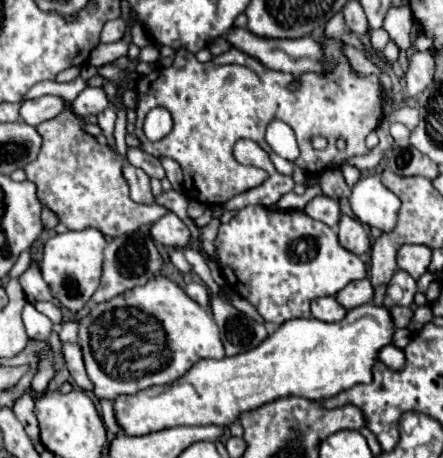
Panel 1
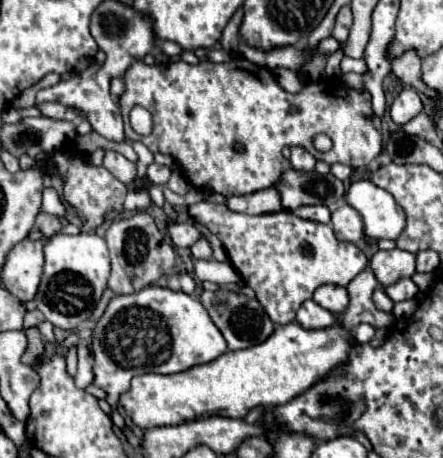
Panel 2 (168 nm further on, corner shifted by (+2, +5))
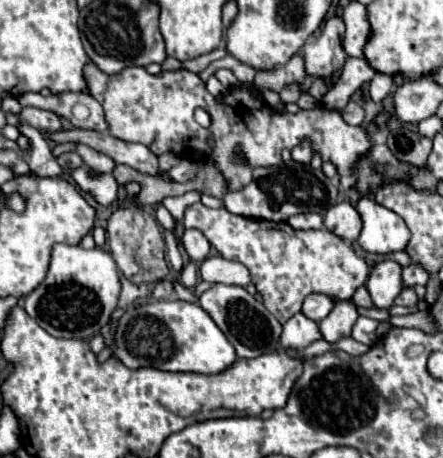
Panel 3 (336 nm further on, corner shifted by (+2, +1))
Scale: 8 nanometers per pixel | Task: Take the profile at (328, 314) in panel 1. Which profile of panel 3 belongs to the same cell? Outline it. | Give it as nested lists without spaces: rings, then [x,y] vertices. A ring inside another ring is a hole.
[[[298,313],[284,323],[284,331],[280,335],[280,347],[286,349],[288,353],[302,351],[320,337],[322,335],[318,335],[318,323],[314,323],[312,319],[306,319],[302,313]]]

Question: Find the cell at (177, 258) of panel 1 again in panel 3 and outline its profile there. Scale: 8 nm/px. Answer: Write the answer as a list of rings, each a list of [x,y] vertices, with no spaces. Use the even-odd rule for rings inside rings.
[[[222,255],[204,259],[200,263],[200,275],[208,283],[224,283],[224,285],[240,285],[240,287],[246,287],[250,283],[250,271],[246,269],[246,265],[224,259]]]

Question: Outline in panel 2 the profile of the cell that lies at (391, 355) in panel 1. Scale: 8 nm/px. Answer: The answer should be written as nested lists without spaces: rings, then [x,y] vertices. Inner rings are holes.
[[[362,323],[362,325],[358,325],[358,329],[354,331],[354,337],[356,337],[358,343],[370,343],[370,341],[374,339],[374,327]]]

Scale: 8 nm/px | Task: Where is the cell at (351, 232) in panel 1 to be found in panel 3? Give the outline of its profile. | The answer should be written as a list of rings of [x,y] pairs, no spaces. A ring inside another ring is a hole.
[[[346,201],[336,203],[334,207],[330,207],[326,211],[324,223],[330,231],[334,231],[334,235],[342,237],[344,241],[356,241],[362,231],[362,219],[360,219],[356,207]]]

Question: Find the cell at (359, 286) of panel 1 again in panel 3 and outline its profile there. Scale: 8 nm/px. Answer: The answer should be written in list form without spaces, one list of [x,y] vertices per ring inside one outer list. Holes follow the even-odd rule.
[[[312,293],[304,299],[304,305],[302,305],[302,313],[312,319],[312,321],[322,321],[334,307],[334,301],[328,297],[328,295],[318,295],[318,293]]]

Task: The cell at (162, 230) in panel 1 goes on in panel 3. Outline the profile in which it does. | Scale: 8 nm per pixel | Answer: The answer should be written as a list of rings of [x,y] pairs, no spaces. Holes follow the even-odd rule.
[[[186,229],[182,233],[182,245],[194,263],[202,263],[210,255],[210,243],[198,229]]]

